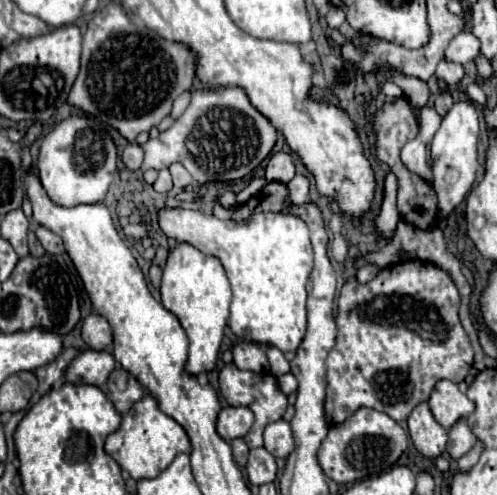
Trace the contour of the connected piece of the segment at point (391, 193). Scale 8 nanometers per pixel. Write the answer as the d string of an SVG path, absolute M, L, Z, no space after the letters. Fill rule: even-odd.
M388 173L386 175L386 181L384 181L384 203L382 203L382 209L380 209L380 215L376 219L376 225L378 225L378 231L382 231L384 235L392 237L394 231L396 231L396 223L400 219L400 213L398 213L398 207L396 207L396 195L398 195L398 179L394 173Z

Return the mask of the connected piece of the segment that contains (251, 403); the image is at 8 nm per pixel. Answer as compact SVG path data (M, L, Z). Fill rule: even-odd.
M228 363L222 371L220 371L220 393L222 397L226 399L228 405L232 407L248 407L252 409L254 413L254 425L252 429L248 431L248 435L244 437L246 445L250 449L254 447L260 447L264 441L262 441L262 433L264 433L264 427L272 421L280 421L288 403L286 403L286 395L280 391L278 387L278 381L272 373L252 373L252 371L242 371L242 369L236 369L234 363Z

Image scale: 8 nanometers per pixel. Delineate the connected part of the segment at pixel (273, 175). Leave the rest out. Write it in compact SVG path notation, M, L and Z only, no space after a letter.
M276 153L270 157L268 165L266 165L266 175L264 179L270 181L278 181L278 183L288 183L292 177L296 175L296 167L294 161L288 153Z

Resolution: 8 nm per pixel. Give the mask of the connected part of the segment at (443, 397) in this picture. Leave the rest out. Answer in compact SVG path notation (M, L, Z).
M446 379L436 385L428 399L428 405L432 409L432 415L444 429L450 429L456 421L466 419L474 413L474 403L458 389L456 383Z

